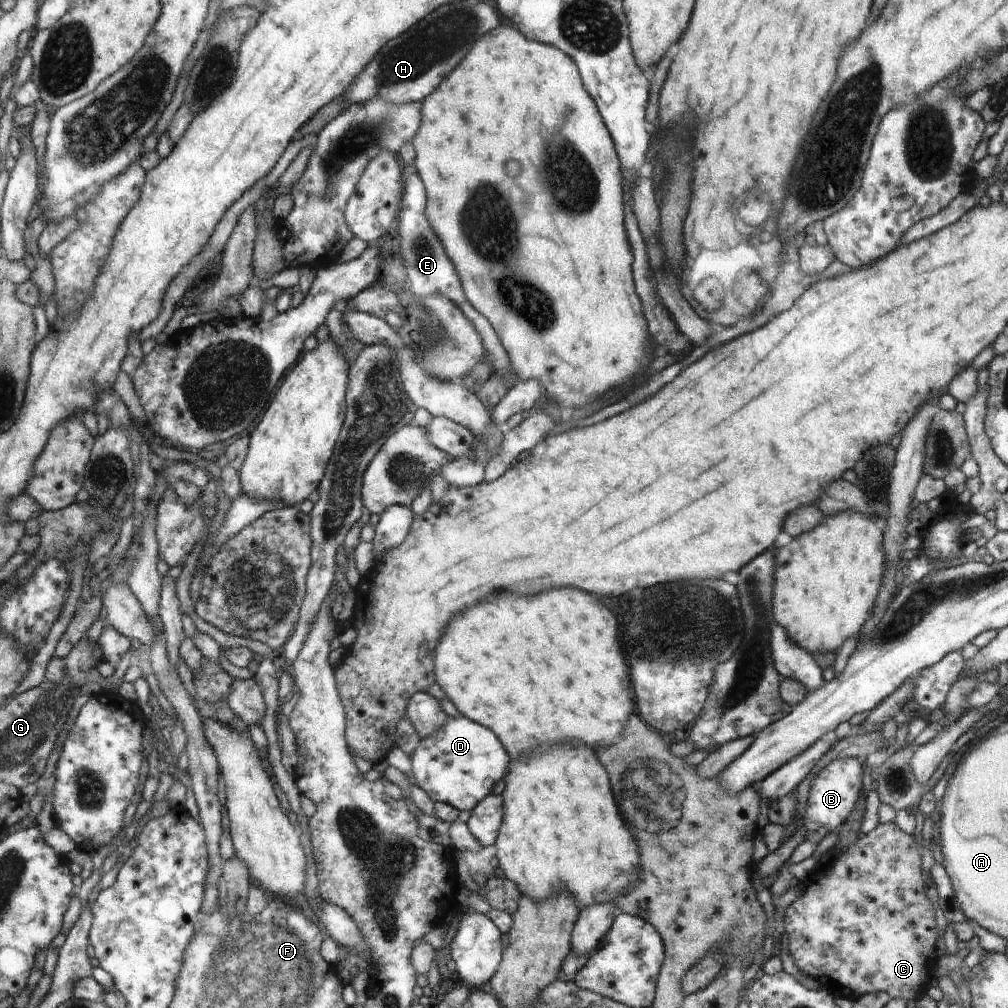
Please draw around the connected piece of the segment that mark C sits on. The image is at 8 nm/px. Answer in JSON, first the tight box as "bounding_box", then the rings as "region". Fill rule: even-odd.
{"bounding_box":[783,822,938,1002],"region":[[[896,822],[890,824],[878,824],[874,830],[868,832],[858,838],[832,866],[825,869],[815,868],[811,875],[806,877],[803,882],[805,891],[802,896],[795,902],[792,902],[784,912],[783,925],[786,934],[788,934],[788,951],[794,959],[796,966],[803,974],[816,980],[821,987],[829,988],[834,996],[840,996],[855,1000],[859,996],[864,996],[869,992],[886,992],[890,998],[902,998],[904,1002],[910,1000],[918,1000],[920,996],[926,995],[928,986],[931,986],[932,974],[936,968],[938,958],[934,956],[936,948],[936,936],[938,936],[938,928],[936,928],[936,914],[934,914],[934,906],[926,896],[926,888],[924,888],[924,880],[922,880],[922,870],[920,870],[920,852],[916,846],[916,840],[912,835],[906,836],[900,826]]]}

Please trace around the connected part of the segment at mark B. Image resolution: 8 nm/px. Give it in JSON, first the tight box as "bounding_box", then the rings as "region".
{"bounding_box":[804,757,862,844],"region":[[[846,757],[838,758],[830,764],[826,764],[814,778],[812,788],[810,788],[810,798],[808,798],[808,808],[804,814],[805,835],[804,841],[818,844],[824,839],[828,832],[834,830],[844,823],[854,808],[854,800],[858,798],[860,792],[860,778],[862,778],[862,768],[858,758]]]}

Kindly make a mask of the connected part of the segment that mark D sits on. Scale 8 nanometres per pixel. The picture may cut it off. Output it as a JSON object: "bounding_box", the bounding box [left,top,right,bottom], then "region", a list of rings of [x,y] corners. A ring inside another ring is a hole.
{"bounding_box":[409,715,512,812],"region":[[[464,715],[448,717],[445,728],[440,727],[430,738],[422,738],[418,748],[409,756],[412,776],[434,802],[454,806],[460,812],[472,812],[496,780],[502,780],[510,770],[512,762],[508,760],[504,747],[497,735],[485,725]]]}

